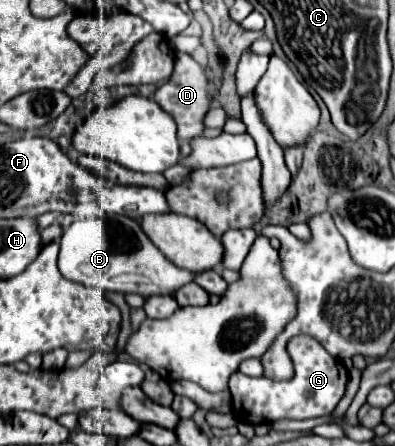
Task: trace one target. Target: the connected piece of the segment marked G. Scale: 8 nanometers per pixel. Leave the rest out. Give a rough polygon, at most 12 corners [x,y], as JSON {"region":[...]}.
{"region":[[294,336],[290,380],[230,376],[240,422],[334,412],[348,370],[312,336]]}

